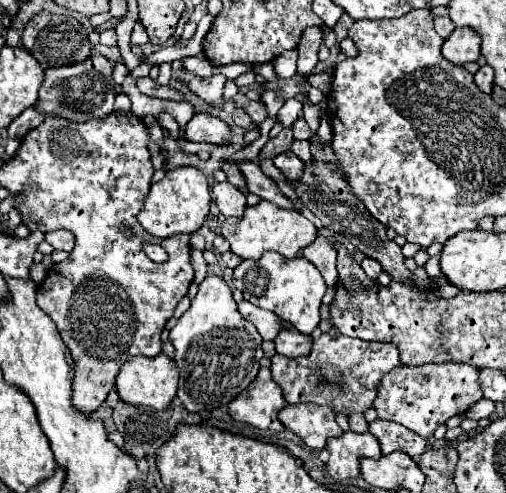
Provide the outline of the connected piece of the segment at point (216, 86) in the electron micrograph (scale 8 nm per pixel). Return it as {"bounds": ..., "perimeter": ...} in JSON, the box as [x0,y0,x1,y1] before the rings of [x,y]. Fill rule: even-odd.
{"bounds":[184,74,226,106],"perimeter":[[[186,74],[184,80],[188,82],[190,90],[194,94],[198,94],[202,100],[206,100],[210,106],[222,106],[222,90],[224,90],[224,82],[226,82],[226,76],[224,74],[216,74],[216,76],[210,76],[210,78],[198,78],[194,74]]]}

